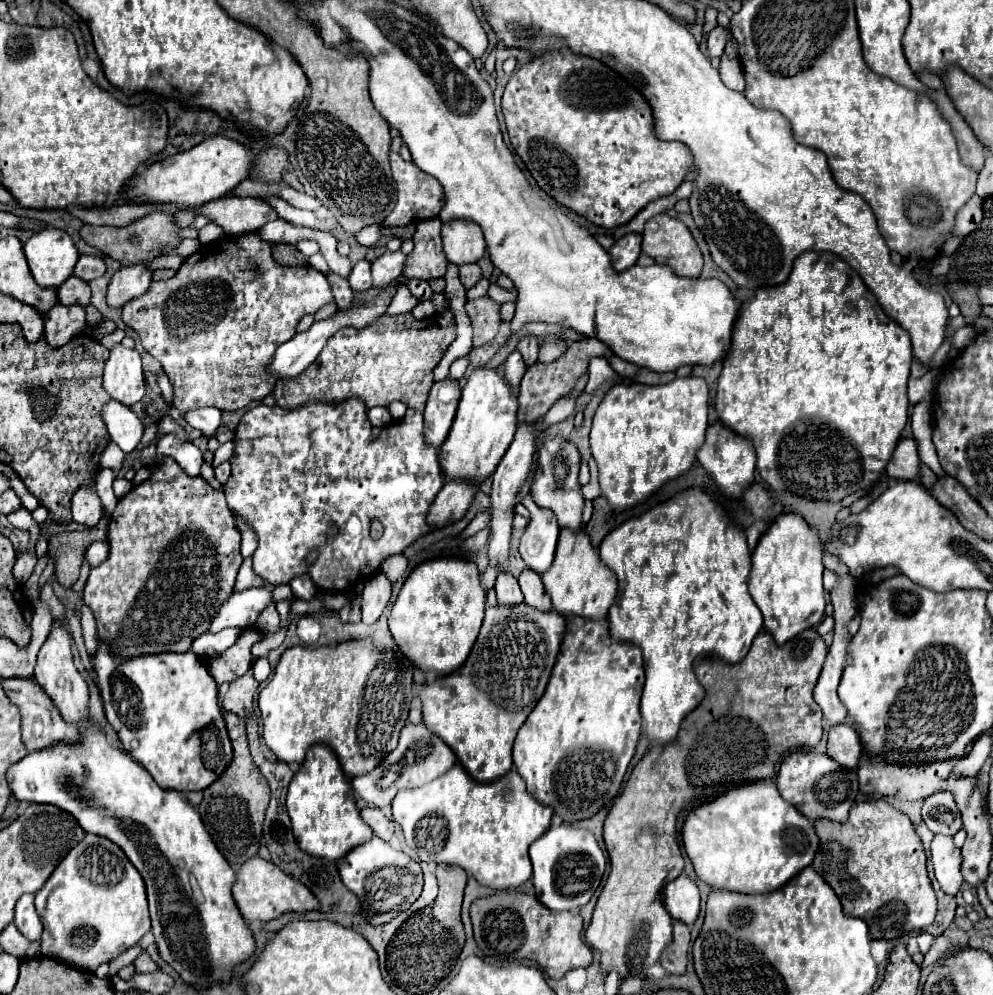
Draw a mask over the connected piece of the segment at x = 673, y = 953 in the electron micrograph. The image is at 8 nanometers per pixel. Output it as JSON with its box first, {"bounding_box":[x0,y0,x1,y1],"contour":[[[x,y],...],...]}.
{"bounding_box":[660,921,690,975],"contour":[[[674,921],[672,945],[668,949],[664,949],[662,961],[660,961],[662,967],[666,969],[666,973],[682,975],[686,971],[688,949],[690,949],[690,929],[688,929],[688,925],[684,925],[680,921]]]}

